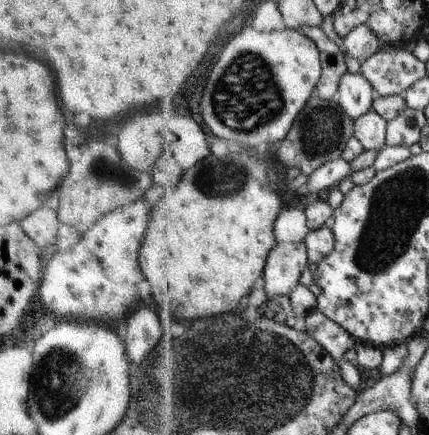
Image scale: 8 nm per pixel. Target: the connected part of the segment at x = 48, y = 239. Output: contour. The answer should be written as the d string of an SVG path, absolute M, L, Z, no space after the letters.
M40 206L19 222L22 230L35 242L38 250L52 246L57 240L61 222L56 218L57 211Z

